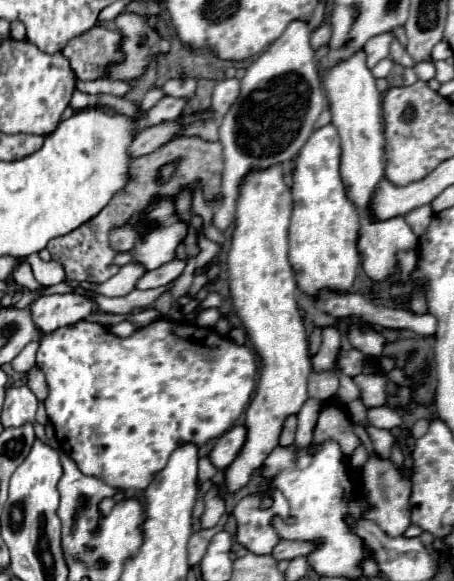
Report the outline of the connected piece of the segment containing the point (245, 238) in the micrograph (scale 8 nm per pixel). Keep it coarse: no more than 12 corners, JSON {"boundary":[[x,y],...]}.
{"boundary":[[283,164],[239,184],[233,310],[261,356],[237,492],[309,398]]}

